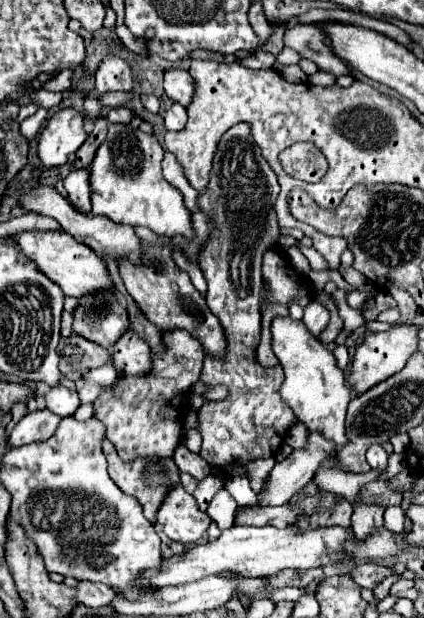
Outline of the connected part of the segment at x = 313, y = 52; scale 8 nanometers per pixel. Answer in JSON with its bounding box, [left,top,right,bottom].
[284,24,348,76]

